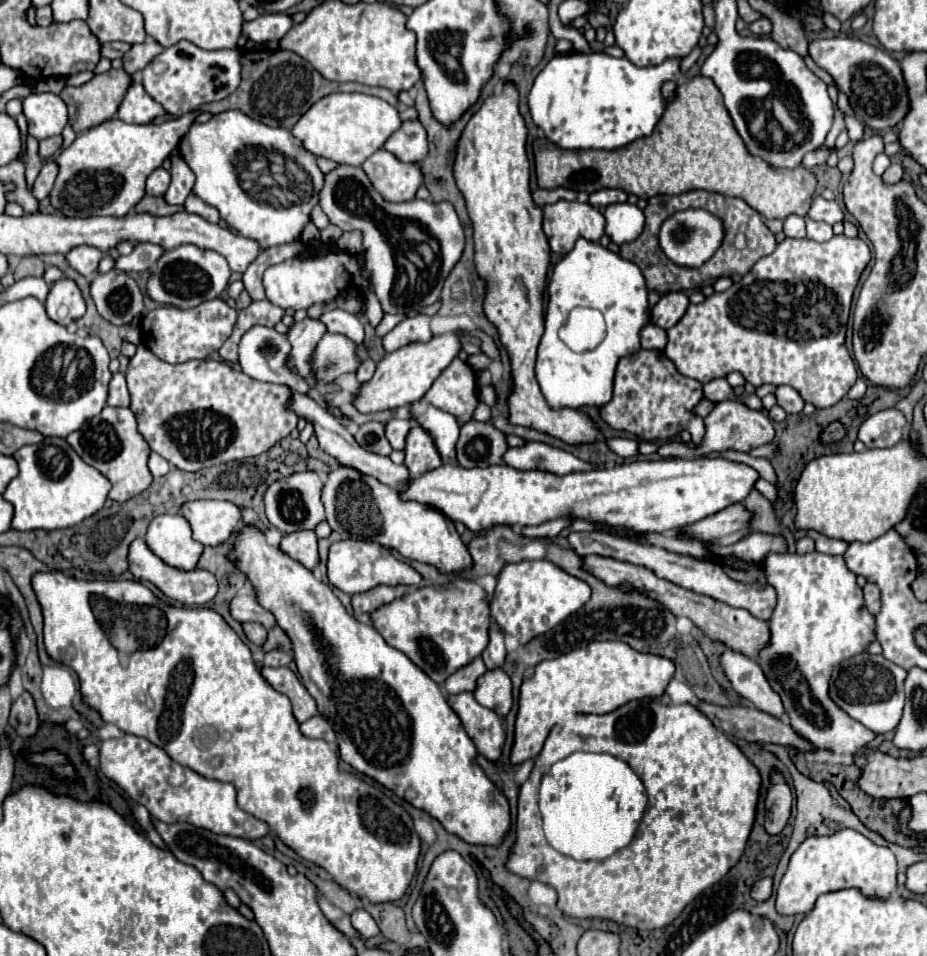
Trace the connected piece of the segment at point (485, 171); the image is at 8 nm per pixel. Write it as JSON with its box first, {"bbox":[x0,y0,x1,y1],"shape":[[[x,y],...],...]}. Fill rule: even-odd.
{"bbox":[455,84,599,444],"shape":[[[505,84],[501,96],[491,96],[481,104],[475,116],[465,126],[459,142],[457,142],[457,156],[455,156],[455,182],[461,188],[467,212],[473,222],[475,234],[475,266],[477,274],[485,280],[485,300],[483,312],[487,320],[497,328],[499,340],[505,346],[509,360],[511,360],[511,380],[513,390],[507,398],[509,408],[509,422],[527,426],[549,436],[555,436],[567,444],[593,444],[599,438],[599,428],[591,420],[591,416],[583,410],[575,408],[551,408],[541,394],[541,388],[535,380],[535,358],[537,346],[543,336],[543,290],[547,282],[549,270],[549,244],[541,228],[541,208],[531,200],[529,190],[529,160],[527,160],[527,128],[519,114],[519,94],[513,84]]]}

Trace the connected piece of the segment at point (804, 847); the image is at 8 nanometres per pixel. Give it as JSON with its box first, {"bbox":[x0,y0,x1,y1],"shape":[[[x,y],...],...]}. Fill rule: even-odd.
{"bbox":[775,828,897,916],"shape":[[[849,828],[833,836],[807,838],[789,860],[789,868],[779,884],[775,908],[781,912],[781,916],[807,914],[813,910],[815,900],[821,894],[845,888],[857,888],[867,898],[887,900],[897,888],[895,854],[889,848],[875,846],[871,840]]]}

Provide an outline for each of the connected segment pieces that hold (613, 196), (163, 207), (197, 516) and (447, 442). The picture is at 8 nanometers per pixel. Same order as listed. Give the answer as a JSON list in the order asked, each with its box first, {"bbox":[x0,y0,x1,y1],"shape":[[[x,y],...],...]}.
[{"bbox":[589,188,627,206],"shape":[[[603,188],[603,190],[597,190],[589,196],[589,204],[591,206],[609,206],[609,204],[615,204],[615,202],[627,202],[627,194],[623,190],[611,190],[611,188]]]},{"bbox":[135,196,183,216],"shape":[[[143,196],[135,206],[135,212],[149,212],[155,216],[167,216],[179,210],[183,210],[183,206],[169,206],[163,198],[155,198],[155,196]]]},{"bbox":[181,500,241,546],"shape":[[[193,500],[181,504],[181,514],[203,546],[217,546],[231,538],[241,522],[241,512],[227,500]]]},{"bbox":[415,406,459,460],"shape":[[[429,406],[425,414],[415,418],[417,424],[421,424],[425,430],[429,430],[435,438],[435,446],[443,460],[455,460],[455,442],[459,438],[459,424],[457,418],[445,410],[439,410],[435,406]]]}]

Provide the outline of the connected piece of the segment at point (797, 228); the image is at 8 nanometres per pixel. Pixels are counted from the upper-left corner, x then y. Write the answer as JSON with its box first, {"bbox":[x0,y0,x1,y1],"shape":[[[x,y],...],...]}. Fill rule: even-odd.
{"bbox":[783,216,805,238],"shape":[[[787,216],[783,222],[783,232],[791,238],[805,238],[805,218],[803,216]]]}

